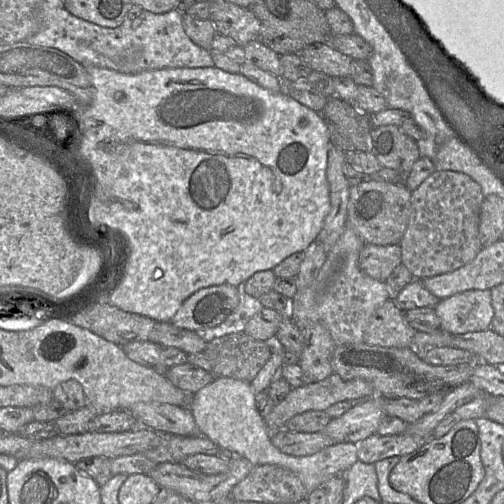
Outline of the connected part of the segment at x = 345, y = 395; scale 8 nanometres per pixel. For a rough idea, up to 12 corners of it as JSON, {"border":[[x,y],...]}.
{"border":[[324,380],[292,388],[264,418],[272,431],[293,416],[375,396],[370,383]]}

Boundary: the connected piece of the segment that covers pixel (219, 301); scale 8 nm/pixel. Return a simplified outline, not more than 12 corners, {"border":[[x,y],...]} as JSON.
{"border":[[239,287],[199,289],[180,306],[174,326],[220,325],[239,304]]}

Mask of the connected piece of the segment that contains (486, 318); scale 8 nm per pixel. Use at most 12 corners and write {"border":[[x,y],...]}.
{"border":[[467,290],[434,307],[451,335],[490,329],[490,290]]}

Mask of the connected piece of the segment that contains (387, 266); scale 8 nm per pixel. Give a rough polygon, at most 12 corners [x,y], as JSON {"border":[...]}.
{"border":[[365,244],[358,265],[385,282],[401,264],[399,244]]}

